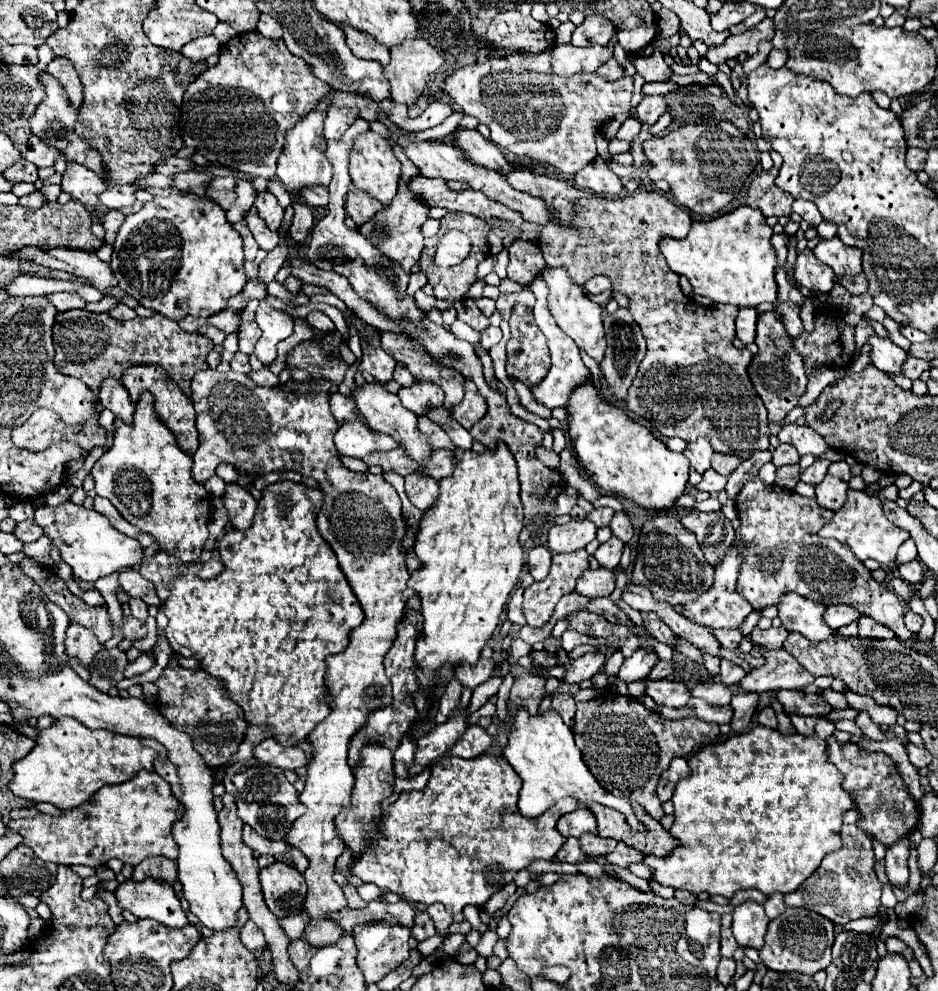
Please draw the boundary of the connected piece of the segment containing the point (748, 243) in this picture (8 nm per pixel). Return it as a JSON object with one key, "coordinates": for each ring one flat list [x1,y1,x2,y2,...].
{"coordinates":[[738,206,736,210,706,220,706,222,692,222,692,228,686,238,670,238,664,236,660,240,660,252,666,258,666,264,676,274,684,274,694,292,702,294,718,304,734,304,738,308,742,306,756,306,760,302,774,302,776,300,776,280,774,280,774,268,776,268,776,252,770,242,772,228,766,224,766,218,760,210,754,210,750,206]]}

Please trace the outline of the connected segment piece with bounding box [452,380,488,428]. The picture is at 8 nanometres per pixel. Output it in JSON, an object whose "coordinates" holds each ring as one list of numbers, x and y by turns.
{"coordinates":[[466,380,464,384,464,400,454,406,452,416,464,424,464,428,472,428,480,418,484,418,484,414,488,412,488,404,484,400,484,396,478,392,476,384,472,384,472,380]]}

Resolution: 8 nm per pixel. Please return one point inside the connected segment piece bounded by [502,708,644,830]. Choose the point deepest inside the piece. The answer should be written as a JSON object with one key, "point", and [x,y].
{"point":[541,749]}

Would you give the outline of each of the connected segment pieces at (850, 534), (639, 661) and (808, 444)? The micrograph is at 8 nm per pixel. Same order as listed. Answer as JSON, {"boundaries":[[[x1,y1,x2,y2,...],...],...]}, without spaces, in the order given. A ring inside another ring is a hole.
{"boundaries":[[[848,490,848,498,846,498,844,506,834,512,834,518,820,530,820,536,836,538,838,542,848,544,858,560,864,562,866,558,874,558,882,566,888,566,890,562,894,562,900,544,906,538,910,538,908,532,896,528,890,520,886,520,886,516,882,514,882,508,880,508,880,500,864,494,862,490]],[[638,648,632,652,632,656,628,656,624,660,624,664,620,666,618,678,624,682,632,682,632,680,642,680,650,674,650,670,654,668,654,664,658,662,658,654,654,650,646,650,646,648]],[[784,424,784,426,780,428,778,440,796,446,796,450,798,450,800,454,822,456,822,454,828,450,828,444,824,442,824,438,822,438,816,430,812,430,810,426]]]}

